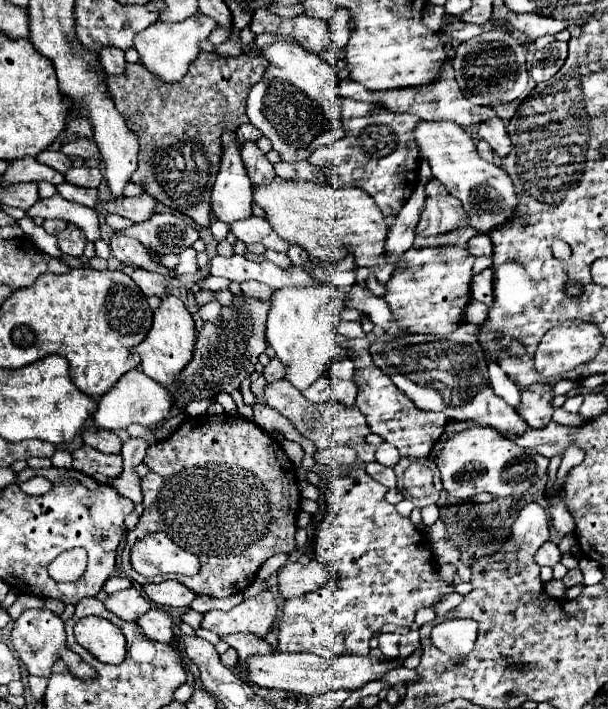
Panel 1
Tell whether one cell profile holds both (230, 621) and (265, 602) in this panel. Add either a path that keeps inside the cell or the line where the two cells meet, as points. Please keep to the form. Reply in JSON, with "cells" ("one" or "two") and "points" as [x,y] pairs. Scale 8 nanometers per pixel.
{"cells":"one","points":[[229,619]]}

